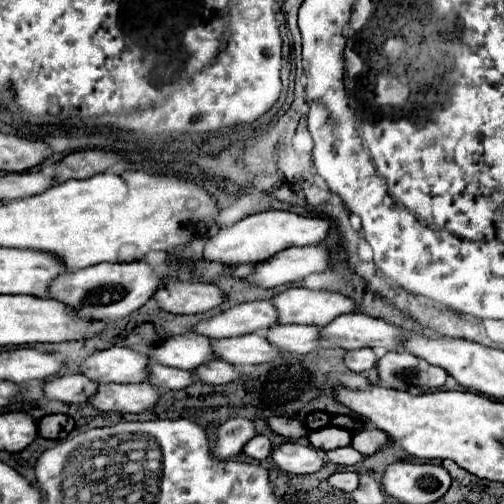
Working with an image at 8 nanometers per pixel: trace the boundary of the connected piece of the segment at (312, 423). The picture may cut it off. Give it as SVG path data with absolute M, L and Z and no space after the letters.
M312 412L306 416L306 428L308 430L318 430L330 424L330 414L326 412Z

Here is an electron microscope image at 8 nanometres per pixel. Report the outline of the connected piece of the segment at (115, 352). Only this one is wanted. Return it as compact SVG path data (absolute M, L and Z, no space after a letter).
M112 346L88 356L80 372L94 382L144 382L150 360L130 348Z

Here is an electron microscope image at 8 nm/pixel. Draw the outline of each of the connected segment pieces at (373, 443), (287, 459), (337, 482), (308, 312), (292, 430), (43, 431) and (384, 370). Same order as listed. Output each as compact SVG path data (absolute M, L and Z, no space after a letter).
M364 428L352 434L352 448L356 448L358 452L362 452L362 456L370 456L376 450L380 450L382 446L388 444L388 436L386 432L378 430L378 428Z
M284 442L272 450L272 460L290 474L312 474L322 468L322 458L312 446Z
M336 472L328 476L328 482L344 492L352 492L354 488L358 488L358 474L354 472Z
M288 288L272 298L278 324L316 324L324 326L338 314L354 310L354 302L338 292Z
M274 416L274 418L268 418L268 428L288 440L296 440L300 436L306 436L308 430L304 428L302 422L294 420L294 418L284 418L284 416Z
M50 414L38 422L38 434L42 438L60 440L66 438L72 430L74 430L74 420L66 414Z
M408 352L384 354L376 364L376 372L382 384L406 392L412 390L412 384L422 392L430 388L442 388L448 378L448 374L442 368L432 366L426 360L416 358Z

